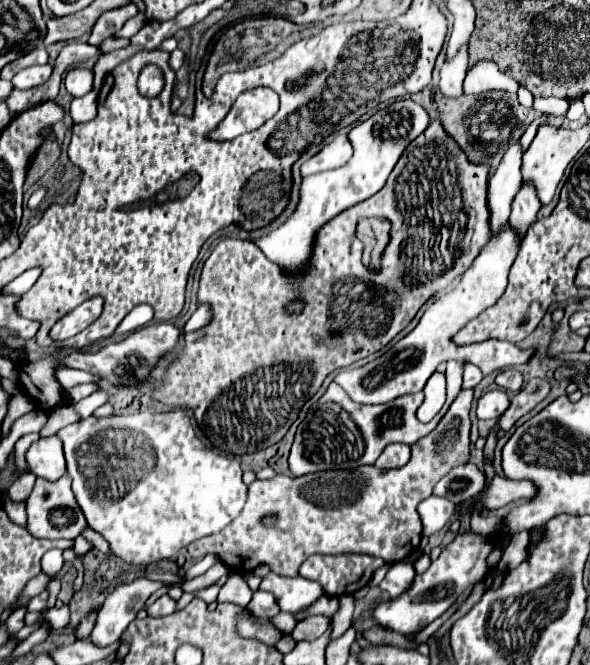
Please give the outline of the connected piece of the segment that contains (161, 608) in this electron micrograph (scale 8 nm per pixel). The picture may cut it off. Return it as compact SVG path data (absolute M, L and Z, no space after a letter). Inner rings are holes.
M168 594L162 595L151 606L147 606L147 614L151 617L165 617L175 611L177 601Z

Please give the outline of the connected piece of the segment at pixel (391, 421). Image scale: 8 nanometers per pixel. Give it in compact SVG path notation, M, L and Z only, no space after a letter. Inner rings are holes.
M450 360L446 364L445 377L448 383L448 398L439 414L429 422L421 424L415 416L417 408L423 402L423 392L401 396L389 404L379 406L363 406L355 404L343 388L339 388L335 382L329 384L327 392L309 408L305 420L299 424L295 442L289 456L289 470L293 476L303 476L309 472L323 472L323 470L347 470L357 468L365 464L373 464L385 446L389 444L407 444L413 446L419 442L419 438L425 438L429 430L435 430L443 414L447 412L453 398L461 392L463 382L463 360Z

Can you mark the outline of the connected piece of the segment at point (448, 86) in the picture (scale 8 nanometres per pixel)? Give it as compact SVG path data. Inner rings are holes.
M461 46L451 60L445 60L439 76L439 90L445 96L461 96L463 94L463 78L467 72L467 46Z

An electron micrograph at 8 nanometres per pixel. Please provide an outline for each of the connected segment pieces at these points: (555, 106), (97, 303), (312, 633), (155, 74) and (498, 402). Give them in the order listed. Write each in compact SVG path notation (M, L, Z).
M535 98L533 100L533 108L541 114L549 114L549 116L563 116L569 108L567 100L561 98Z
M99 296L83 302L79 308L75 308L67 316L63 316L53 326L53 338L55 340L65 340L65 338L71 338L71 336L79 334L101 314L101 310L103 310L103 298L99 298Z
M311 616L311 618L307 618L307 620L303 620L303 622L299 622L295 628L293 628L293 640L315 640L315 638L319 638L325 630L327 630L327 626L329 626L329 618L327 616Z
M147 66L139 74L137 86L139 92L143 92L145 96L155 97L155 94L163 88L163 74L161 74L161 70L155 68L155 66Z
M503 390L487 392L477 402L477 418L479 420L497 420L509 408L509 398Z

